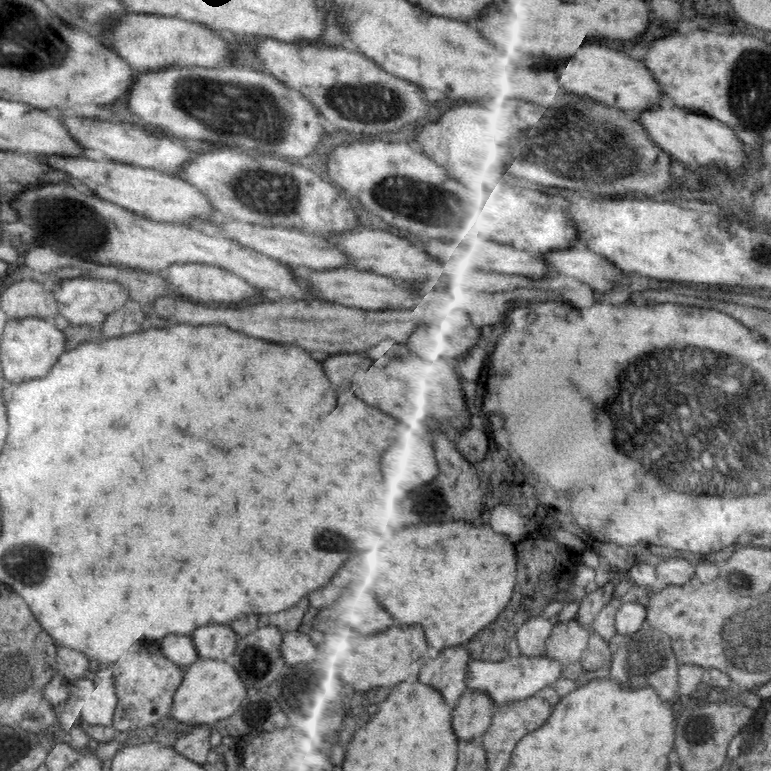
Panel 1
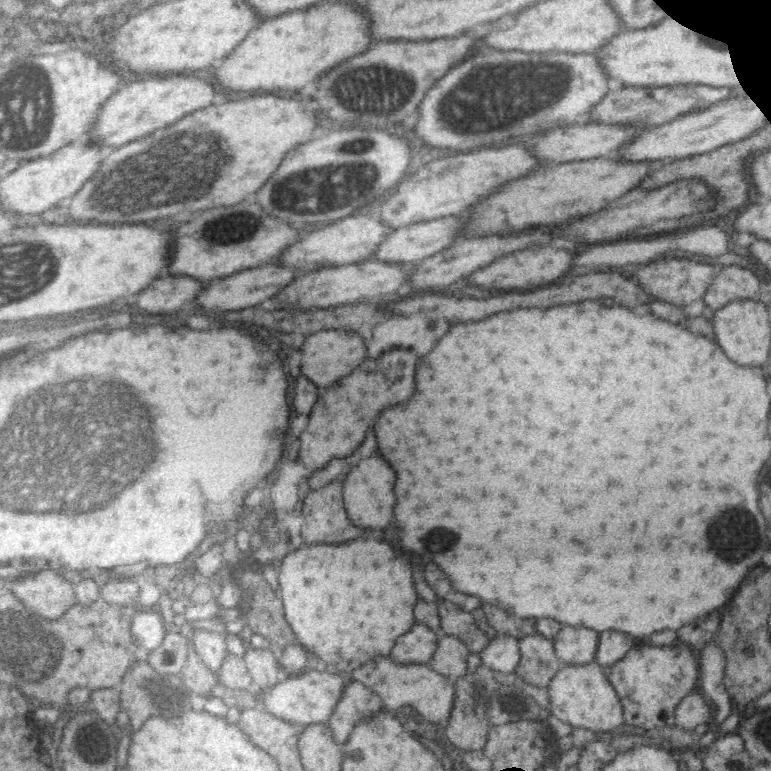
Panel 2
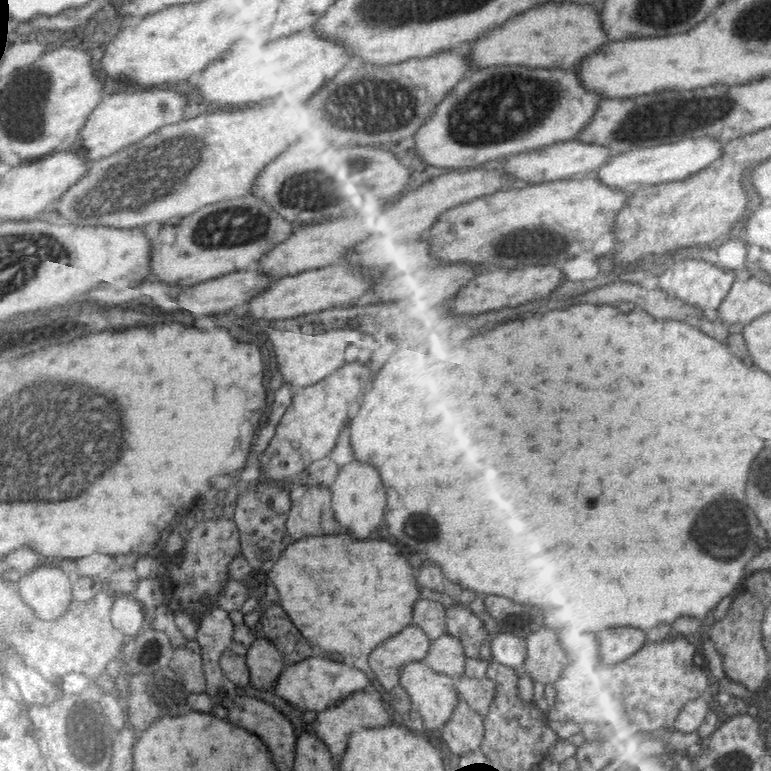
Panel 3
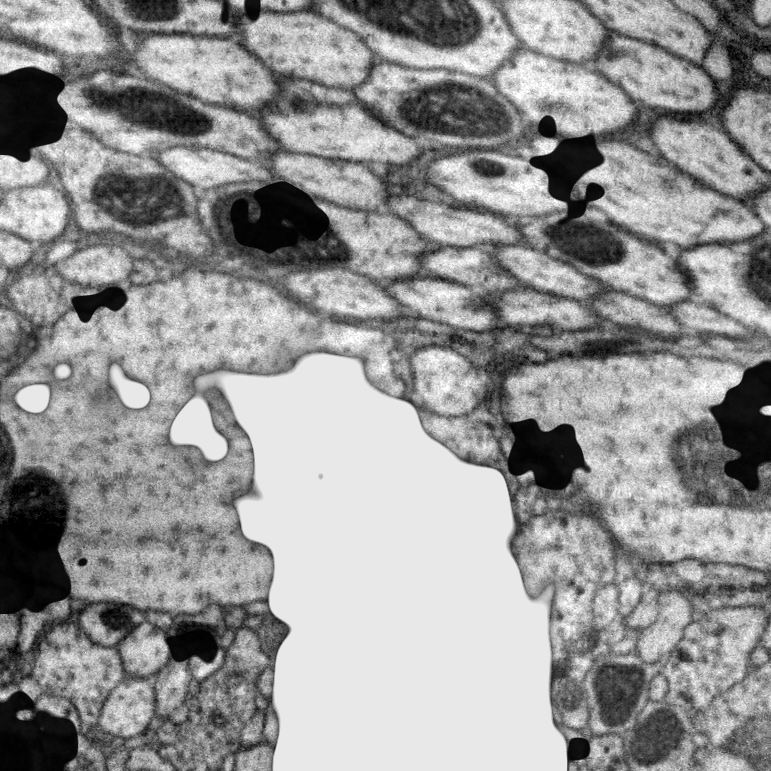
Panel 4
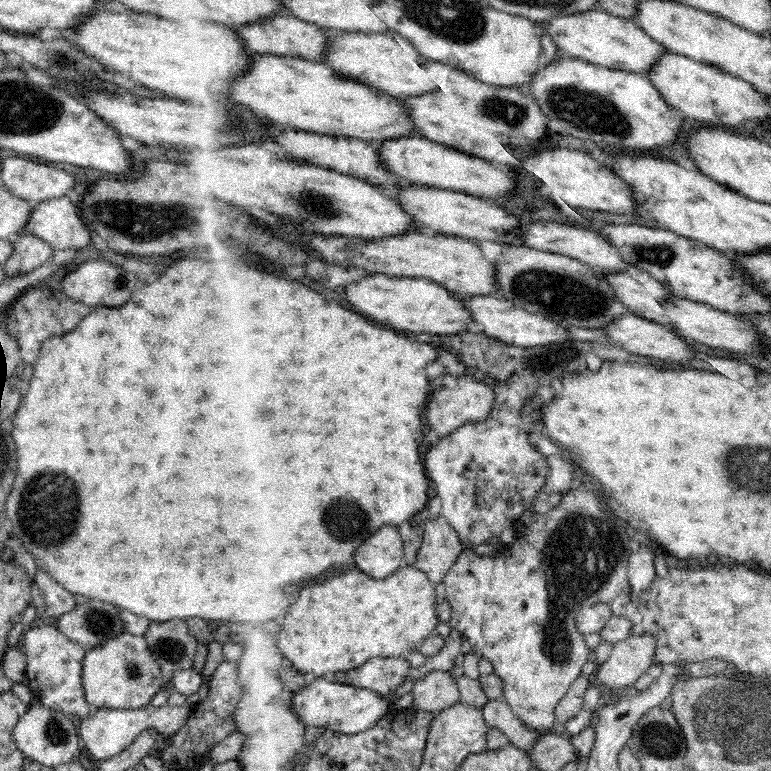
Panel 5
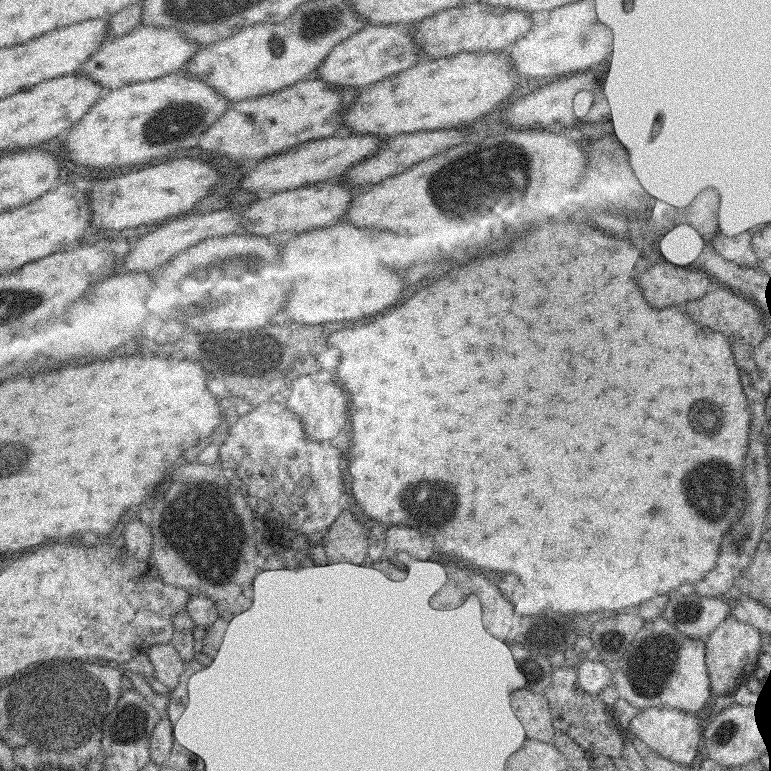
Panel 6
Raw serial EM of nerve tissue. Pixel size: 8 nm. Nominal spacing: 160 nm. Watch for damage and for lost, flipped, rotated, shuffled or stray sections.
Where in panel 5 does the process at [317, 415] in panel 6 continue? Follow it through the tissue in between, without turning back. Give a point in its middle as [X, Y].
[471, 401]

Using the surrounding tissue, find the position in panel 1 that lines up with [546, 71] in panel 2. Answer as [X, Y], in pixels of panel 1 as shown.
[214, 90]

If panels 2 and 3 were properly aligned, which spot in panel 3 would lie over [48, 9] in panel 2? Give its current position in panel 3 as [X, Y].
[58, 6]

